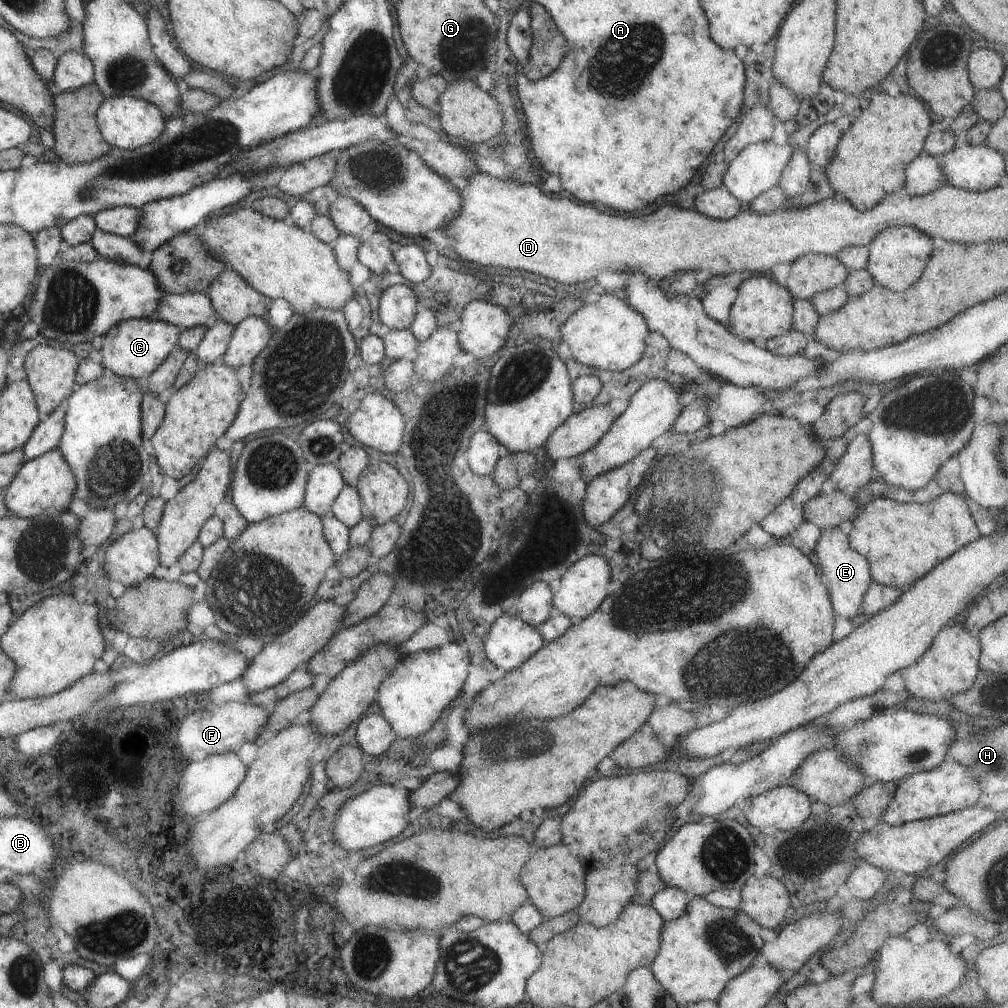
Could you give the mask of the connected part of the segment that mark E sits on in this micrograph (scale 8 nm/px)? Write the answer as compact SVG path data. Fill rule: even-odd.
M837 526L821 530L813 550L821 568L821 584L827 588L834 616L853 620L860 613L861 598L872 581L867 559L849 548L847 535Z

